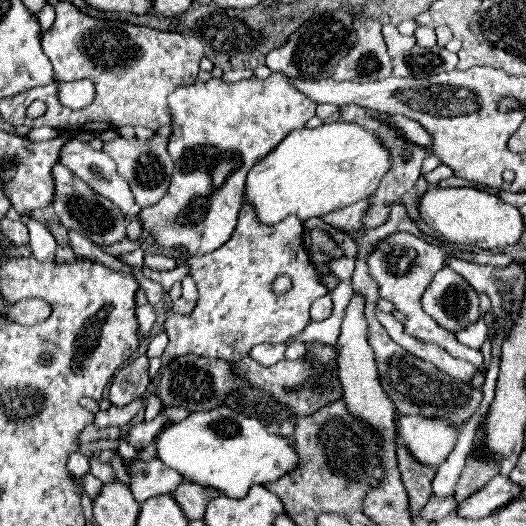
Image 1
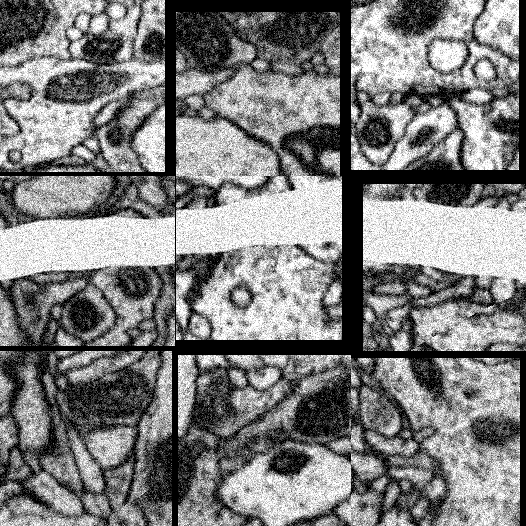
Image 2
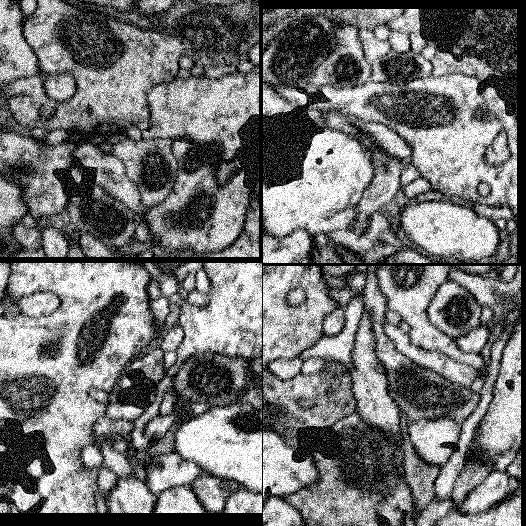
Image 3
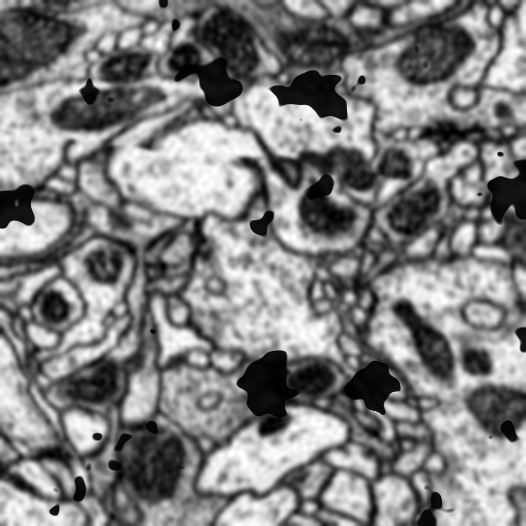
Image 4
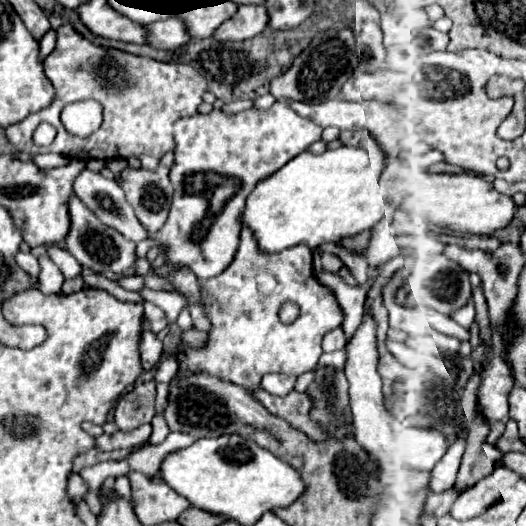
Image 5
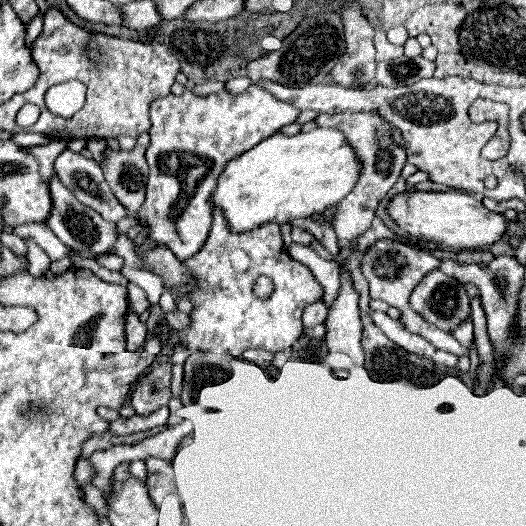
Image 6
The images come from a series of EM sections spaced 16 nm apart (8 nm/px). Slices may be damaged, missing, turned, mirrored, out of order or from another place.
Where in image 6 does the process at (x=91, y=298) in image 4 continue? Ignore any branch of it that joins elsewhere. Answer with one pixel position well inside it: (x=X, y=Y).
(x=393, y=269)

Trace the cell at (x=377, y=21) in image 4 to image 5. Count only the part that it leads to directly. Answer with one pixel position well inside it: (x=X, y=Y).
(x=171, y=34)

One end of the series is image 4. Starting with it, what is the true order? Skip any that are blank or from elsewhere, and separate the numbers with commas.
4, 3, 1, 2, 5, 6

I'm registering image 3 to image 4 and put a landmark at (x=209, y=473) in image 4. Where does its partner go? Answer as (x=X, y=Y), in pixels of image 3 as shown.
(x=306, y=468)

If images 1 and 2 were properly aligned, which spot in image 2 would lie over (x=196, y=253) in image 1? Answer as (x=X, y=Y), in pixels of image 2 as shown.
(x=331, y=260)

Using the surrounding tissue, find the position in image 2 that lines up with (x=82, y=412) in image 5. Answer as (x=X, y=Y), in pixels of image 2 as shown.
(x=433, y=419)

